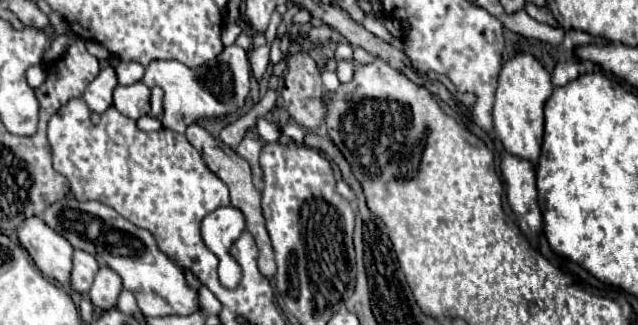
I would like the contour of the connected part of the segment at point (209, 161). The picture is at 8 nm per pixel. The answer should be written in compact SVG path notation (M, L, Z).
M199 124L189 126L187 132L185 132L185 136L187 136L187 140L199 150L199 154L201 154L203 162L207 164L207 168L227 184L227 188L229 188L229 192L231 192L231 204L243 212L245 222L247 222L247 230L253 234L253 238L255 238L255 242L257 242L257 248L259 248L259 252L261 252L261 254L259 254L259 270L261 270L261 274L263 274L265 278L273 278L275 272L277 272L277 266L275 266L275 260L273 260L273 248L271 248L271 240L269 240L269 234L267 234L267 228L265 228L263 210L261 210L261 192L257 192L257 188L253 186L249 164L247 164L235 150L231 150L231 148L229 148L227 144L223 144L221 140L213 138L213 136L211 136L203 126L199 126Z

